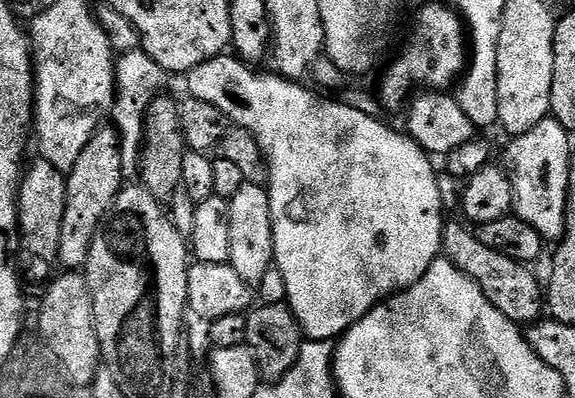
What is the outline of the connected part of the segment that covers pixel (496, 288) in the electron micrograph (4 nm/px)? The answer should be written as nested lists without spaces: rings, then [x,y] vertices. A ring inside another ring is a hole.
[[[451,222],[444,226],[442,254],[450,259],[451,263],[457,265],[460,271],[473,277],[481,285],[481,289],[489,297],[489,301],[493,301],[493,305],[497,309],[501,309],[501,313],[505,313],[505,317],[509,317],[511,321],[520,325],[540,322],[545,315],[545,287],[542,282],[539,284],[538,277],[531,272],[534,270],[528,264],[513,261],[513,257],[505,257],[505,253],[497,253],[497,249],[489,249],[489,245],[481,245],[478,234],[470,226],[467,227]]]

